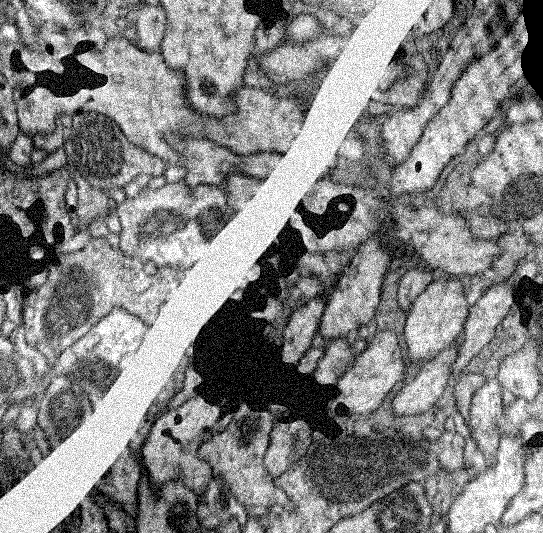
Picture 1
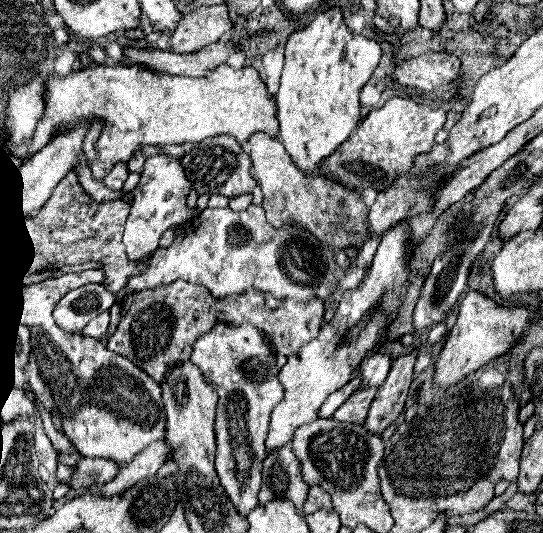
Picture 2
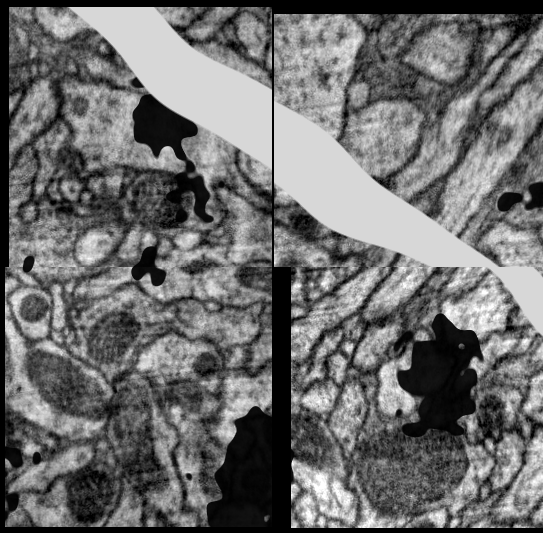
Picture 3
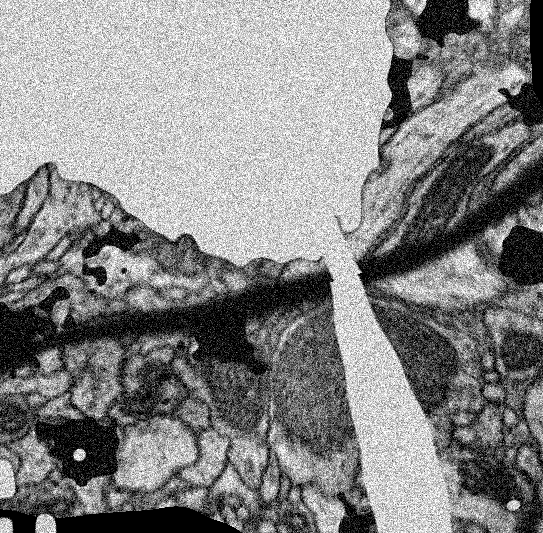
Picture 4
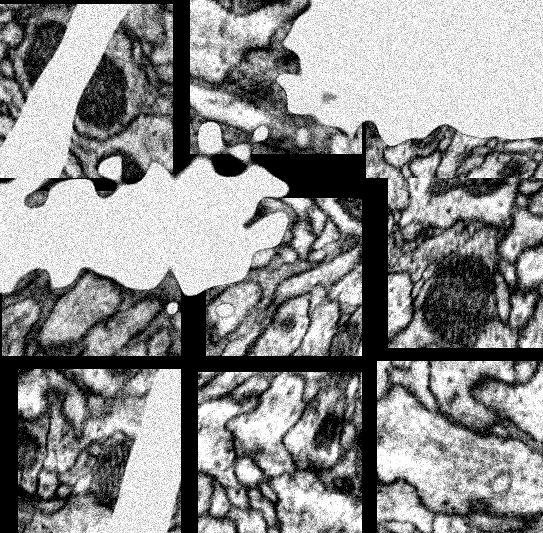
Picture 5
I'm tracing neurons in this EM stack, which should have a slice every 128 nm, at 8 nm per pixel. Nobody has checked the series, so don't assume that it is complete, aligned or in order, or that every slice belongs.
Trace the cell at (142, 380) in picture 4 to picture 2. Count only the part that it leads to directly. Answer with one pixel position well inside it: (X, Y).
(282, 477)

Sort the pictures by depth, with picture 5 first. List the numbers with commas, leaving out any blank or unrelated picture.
5, 1, 3, 2, 4

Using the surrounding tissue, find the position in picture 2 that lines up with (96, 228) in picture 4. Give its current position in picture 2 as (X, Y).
(195, 225)

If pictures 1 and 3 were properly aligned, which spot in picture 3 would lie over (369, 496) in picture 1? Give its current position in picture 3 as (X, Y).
(411, 505)

